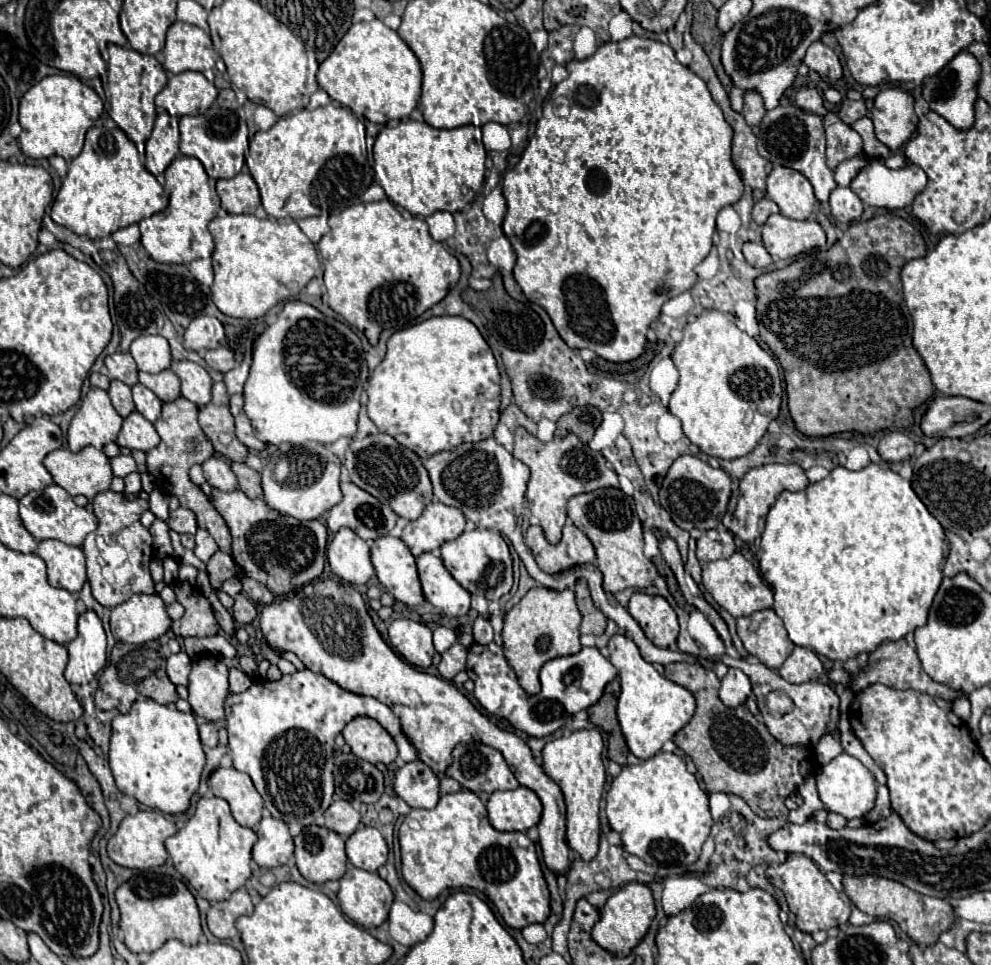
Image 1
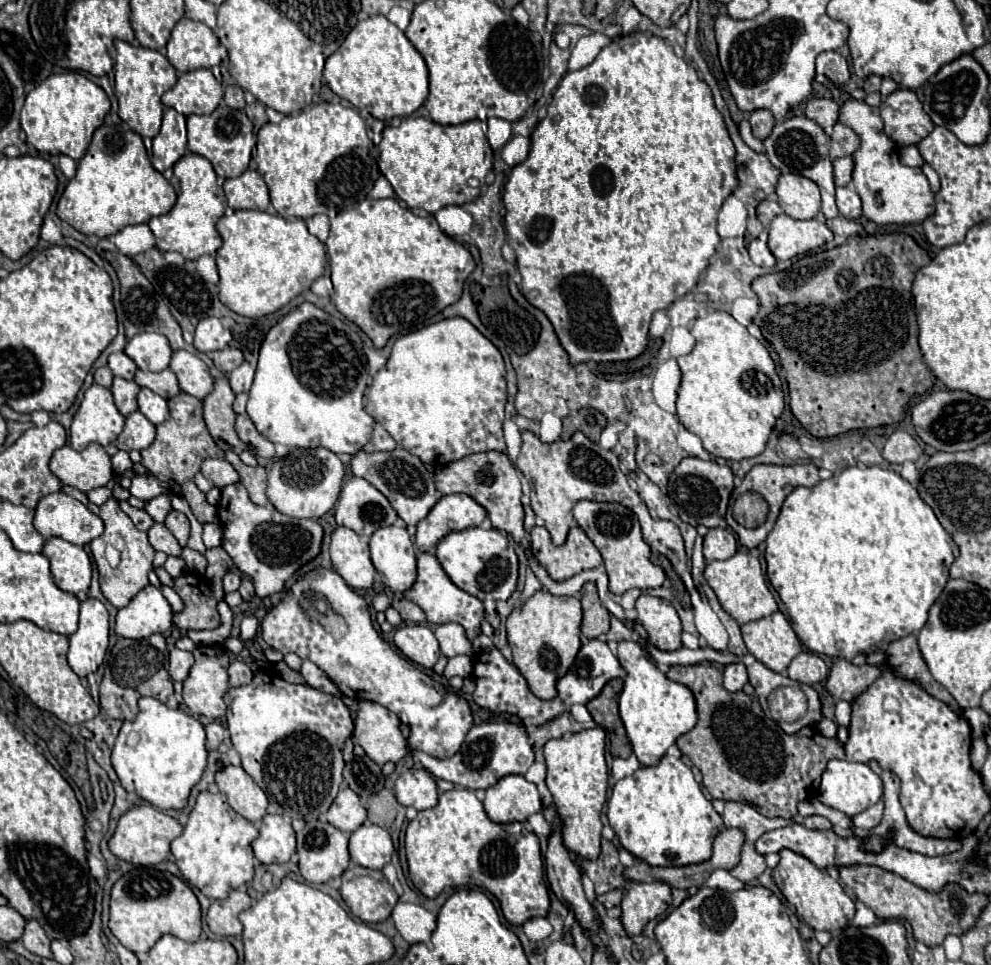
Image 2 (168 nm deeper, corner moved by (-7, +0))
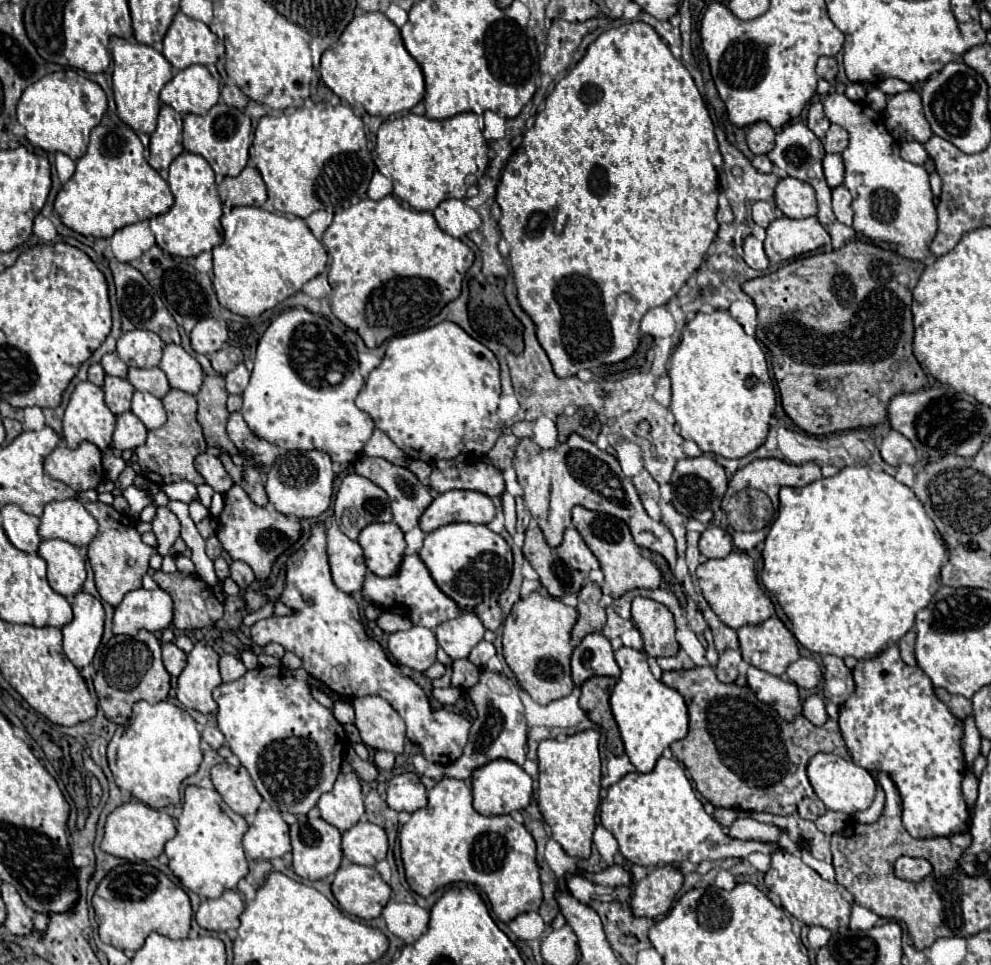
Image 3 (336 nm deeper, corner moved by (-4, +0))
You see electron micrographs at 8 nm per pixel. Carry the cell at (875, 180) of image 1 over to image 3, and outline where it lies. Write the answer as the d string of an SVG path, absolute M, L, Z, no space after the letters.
M839 93L827 95L823 105L825 105L827 119L831 123L841 125L849 133L849 147L841 155L845 161L845 187L853 195L853 211L855 211L853 229L867 235L869 239L895 243L899 247L897 249L899 255L903 255L907 259L923 261L929 255L929 241L937 233L937 211L935 211L933 193L929 187L929 173L925 171L925 167L913 165L913 163L903 161L899 157L899 145L887 133L883 121L881 121L883 115L873 111L869 105L855 103L855 101L847 99L845 95L839 95Z

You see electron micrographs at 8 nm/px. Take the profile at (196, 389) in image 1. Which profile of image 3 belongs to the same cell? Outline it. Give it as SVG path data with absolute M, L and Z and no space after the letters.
M175 343L165 345L163 349L163 359L159 367L165 371L169 385L173 389L197 395L199 387L203 385L203 371L201 365L181 347Z

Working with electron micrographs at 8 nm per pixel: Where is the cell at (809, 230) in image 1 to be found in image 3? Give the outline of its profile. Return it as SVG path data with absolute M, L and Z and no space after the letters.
M779 217L767 227L765 253L769 261L781 263L791 257L815 251L821 245L829 243L831 237L825 231L825 227L817 221L817 217L807 217L807 219Z

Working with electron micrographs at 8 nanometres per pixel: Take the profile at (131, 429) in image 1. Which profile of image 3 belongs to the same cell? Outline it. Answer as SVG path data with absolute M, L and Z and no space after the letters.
M127 411L117 417L117 425L115 425L115 433L113 433L115 449L119 449L119 451L135 449L145 443L145 437L147 437L147 427L141 423L141 419L137 415Z

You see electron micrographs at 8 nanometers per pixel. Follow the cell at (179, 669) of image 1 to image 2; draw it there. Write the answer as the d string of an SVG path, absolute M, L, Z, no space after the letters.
M172 649L170 651L170 659L168 659L168 673L174 681L184 681L190 667L194 665L194 655L182 649Z

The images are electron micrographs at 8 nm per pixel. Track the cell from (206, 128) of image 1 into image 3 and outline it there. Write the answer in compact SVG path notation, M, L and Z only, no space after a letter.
M217 103L207 111L207 115L185 115L182 137L185 151L191 151L191 153L205 157L205 161L211 165L211 169L217 175L235 177L247 165L249 147L253 141L251 119L235 107L229 107L225 103Z

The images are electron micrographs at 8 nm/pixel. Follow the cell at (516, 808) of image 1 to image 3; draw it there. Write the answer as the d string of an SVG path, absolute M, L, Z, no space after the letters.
M497 759L473 773L473 807L481 815L509 815L511 811L521 811L531 803L533 797L533 779L513 761Z

